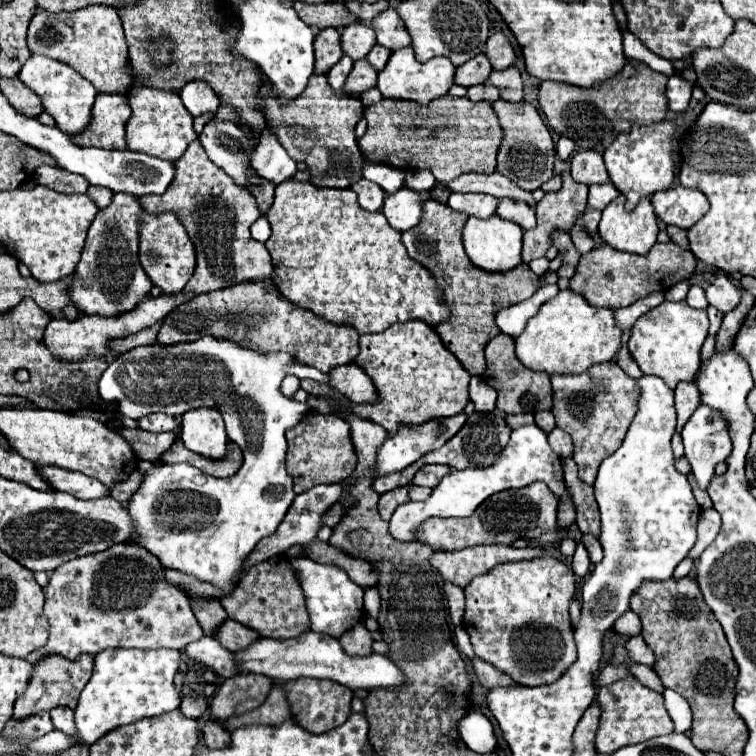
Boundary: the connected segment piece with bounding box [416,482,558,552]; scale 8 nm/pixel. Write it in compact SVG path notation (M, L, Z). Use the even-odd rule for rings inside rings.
M534 482L520 490L504 490L484 500L468 518L428 518L416 530L416 540L436 552L452 552L478 544L512 544L520 538L552 544L558 540L558 500L544 482Z

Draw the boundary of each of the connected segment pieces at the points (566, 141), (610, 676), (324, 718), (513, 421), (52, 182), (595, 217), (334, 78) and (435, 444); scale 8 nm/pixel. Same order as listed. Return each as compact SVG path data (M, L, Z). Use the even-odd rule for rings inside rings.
M562 136L556 144L556 154L562 158L562 160L568 160L572 154L574 154L574 142L566 136Z
M608 664L601 669L596 676L597 687L606 686L616 680L616 678L625 678L626 676L632 675L631 672L625 666L612 666Z
M298 678L298 680L290 680L284 682L286 686L286 696L292 708L292 718L306 730L320 734L320 732L328 732L336 726L340 726L340 722L344 722L350 716L350 700L352 700L352 690L348 690L346 686L332 682L332 680L312 680L312 678Z
M510 414L506 416L506 422L510 428L520 428L526 424L534 424L534 414Z
M48 164L36 168L36 182L64 194L84 194L86 188L90 186L88 182L84 186L82 176L72 174L60 166L48 166Z
M586 208L584 214L580 214L580 218L576 220L576 226L580 226L588 236L596 236L598 234L598 222L600 222L600 210L596 208Z
M342 56L332 68L330 68L330 72L326 74L328 76L328 84L332 86L332 90L336 92L336 94L344 94L344 96L352 96L350 92L346 92L344 90L344 82L346 82L346 78L348 78L348 74L350 74L350 70L352 70L352 66L354 66L354 60L350 58L350 56Z
M460 412L456 416L448 416L448 418L436 418L436 420L428 420L428 422L422 422L418 426L414 424L400 424L396 434L394 436L388 436L384 440L384 444L380 444L378 452L376 452L376 464L372 468L372 476L374 478L380 478L380 476L386 476L386 474L392 474L392 472L400 472L404 470L406 466L410 466L412 462L420 460L424 454L444 446L460 428L462 424L466 422L466 414Z

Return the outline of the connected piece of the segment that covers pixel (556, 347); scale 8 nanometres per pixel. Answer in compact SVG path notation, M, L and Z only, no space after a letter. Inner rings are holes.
M562 290L556 298L548 300L534 318L528 320L524 332L516 338L516 356L526 368L546 372L550 376L552 374L582 374L584 370L592 368L594 364L610 362L620 348L620 336L622 336L622 332L614 322L612 310L592 308L588 302L584 302L582 296L578 296L570 290Z

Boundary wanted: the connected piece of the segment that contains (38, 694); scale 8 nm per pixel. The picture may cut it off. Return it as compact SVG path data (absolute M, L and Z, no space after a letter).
M48 656L44 660L40 660L40 664L34 666L34 674L30 678L28 690L16 700L14 704L14 720L22 722L24 718L42 712L42 710L52 710L56 706L68 706L68 708L76 708L78 704L78 696L82 686L88 682L90 674L92 674L92 656L80 656L78 660L66 660L60 656Z

